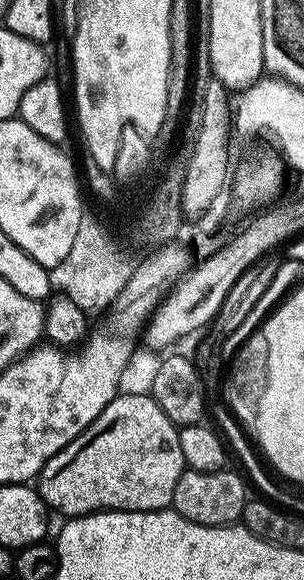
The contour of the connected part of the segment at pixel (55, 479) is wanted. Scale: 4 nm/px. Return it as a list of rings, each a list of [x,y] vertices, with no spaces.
[[[148,392],[125,393],[114,397],[107,407],[67,447],[59,450],[41,469],[39,492],[50,510],[66,513],[66,518],[84,517],[86,513],[155,513],[173,504],[175,483],[187,468],[183,447],[179,447],[179,429],[153,401]]]

